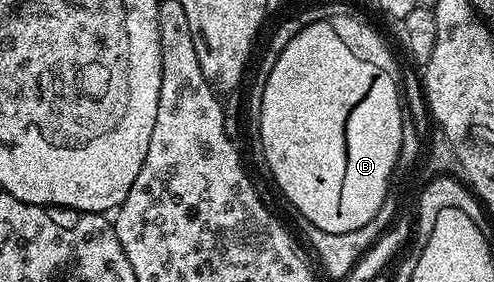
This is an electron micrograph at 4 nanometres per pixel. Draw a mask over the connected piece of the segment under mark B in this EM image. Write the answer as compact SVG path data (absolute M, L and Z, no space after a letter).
M304 23L293 42L289 42L289 46L281 50L269 78L262 81L261 87L263 97L259 100L259 144L263 147L263 160L267 163L276 186L283 191L284 198L296 208L299 216L309 218L313 226L321 226L321 230L329 230L329 234L345 234L349 230L357 230L357 226L365 226L365 222L369 222L369 218L373 218L373 214L380 210L382 200L389 193L387 184L392 183L391 172L401 150L405 104L403 100L395 99L395 92L401 88L401 84L391 84L391 80L387 80L383 72L375 72L375 68L371 68L371 64L363 64L363 60L355 60L355 56L351 56L351 52L347 52L347 48L339 44L339 36L335 36L331 28L310 28Z

